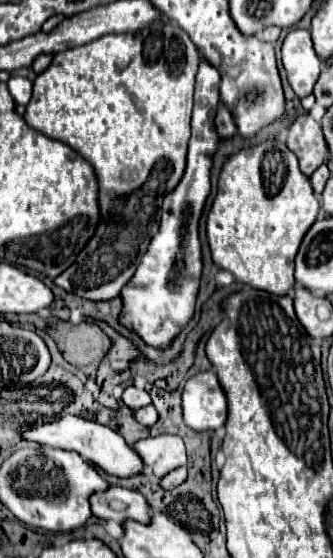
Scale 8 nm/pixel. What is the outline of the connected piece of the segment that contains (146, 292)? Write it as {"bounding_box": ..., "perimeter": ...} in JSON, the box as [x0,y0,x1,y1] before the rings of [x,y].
{"bounding_box":[121,57,219,347],"perimeter":[[[201,57],[195,77],[195,107],[191,119],[193,133],[189,141],[185,175],[177,189],[171,191],[163,201],[159,235],[155,235],[151,247],[137,267],[137,273],[121,291],[121,297],[125,301],[123,325],[135,329],[145,343],[155,347],[167,347],[173,337],[187,325],[195,309],[195,297],[201,277],[201,245],[197,237],[197,225],[205,199],[211,191],[209,169],[219,139],[213,123],[219,103],[219,81],[219,71],[211,67],[205,57]]]}

